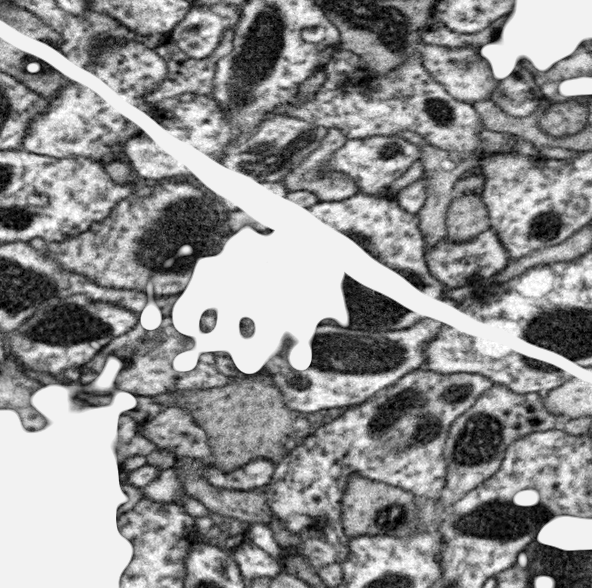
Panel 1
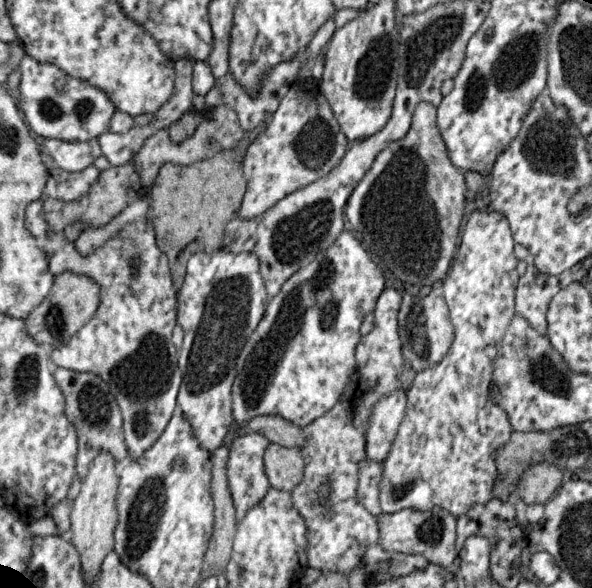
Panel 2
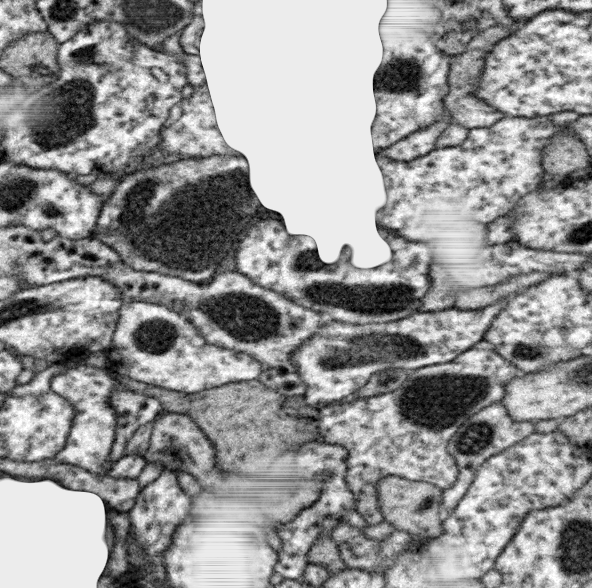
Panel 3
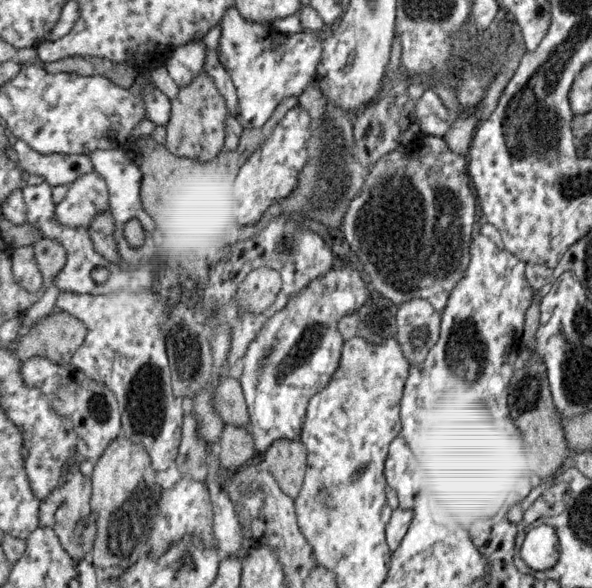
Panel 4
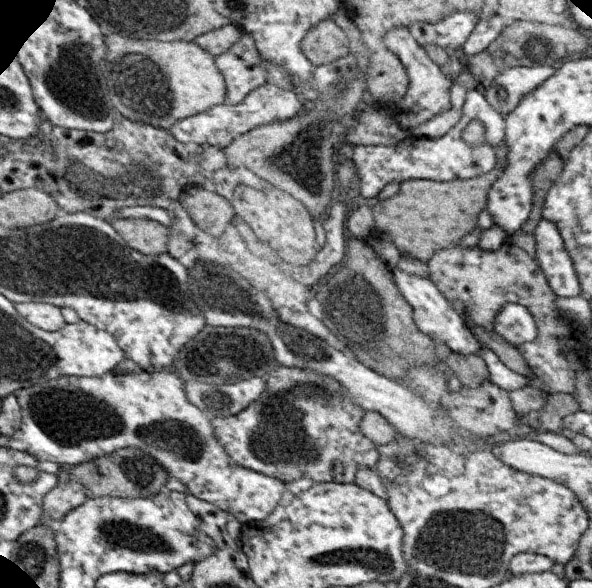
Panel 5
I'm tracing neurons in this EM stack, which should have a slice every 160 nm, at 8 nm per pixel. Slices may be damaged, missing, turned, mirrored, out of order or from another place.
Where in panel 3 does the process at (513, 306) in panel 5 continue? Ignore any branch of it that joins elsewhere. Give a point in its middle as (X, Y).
(90, 441)

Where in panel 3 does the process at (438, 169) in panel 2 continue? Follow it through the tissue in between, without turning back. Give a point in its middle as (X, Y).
(178, 219)

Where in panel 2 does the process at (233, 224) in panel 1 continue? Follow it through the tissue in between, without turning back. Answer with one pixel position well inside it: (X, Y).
(339, 530)

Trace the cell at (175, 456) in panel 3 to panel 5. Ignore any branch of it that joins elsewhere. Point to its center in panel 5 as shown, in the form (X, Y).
(479, 283)

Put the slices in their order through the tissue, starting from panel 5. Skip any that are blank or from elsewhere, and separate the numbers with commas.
5, 4, 3, 2, 1

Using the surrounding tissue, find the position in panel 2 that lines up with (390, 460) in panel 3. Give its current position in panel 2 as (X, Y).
(106, 315)

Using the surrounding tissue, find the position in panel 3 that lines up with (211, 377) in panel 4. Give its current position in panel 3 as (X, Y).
(403, 346)

